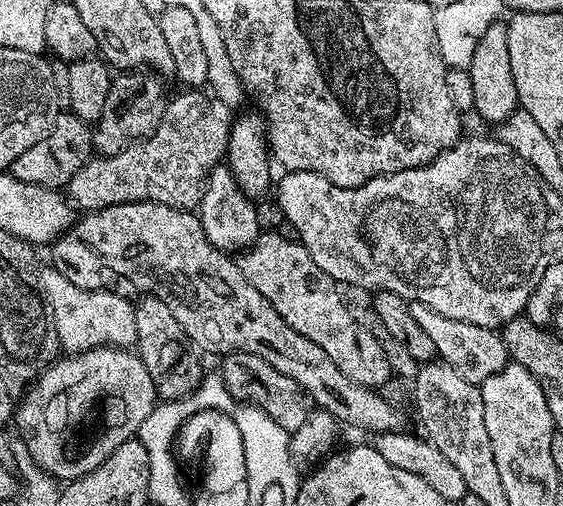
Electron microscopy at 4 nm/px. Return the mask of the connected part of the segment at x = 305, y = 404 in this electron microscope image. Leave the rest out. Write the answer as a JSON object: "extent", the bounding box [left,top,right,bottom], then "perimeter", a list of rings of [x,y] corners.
{"extent":[221,352,313,432],"perimeter":[[[238,352],[224,354],[221,362],[223,362],[222,380],[229,388],[231,395],[239,402],[250,402],[258,410],[264,410],[274,422],[281,424],[281,428],[285,428],[289,432],[293,432],[297,428],[301,428],[301,424],[305,424],[308,415],[312,413],[313,406],[307,393],[289,376],[285,376],[281,372],[277,372],[277,368],[265,364],[265,360],[261,360],[261,356],[252,354]]]}

